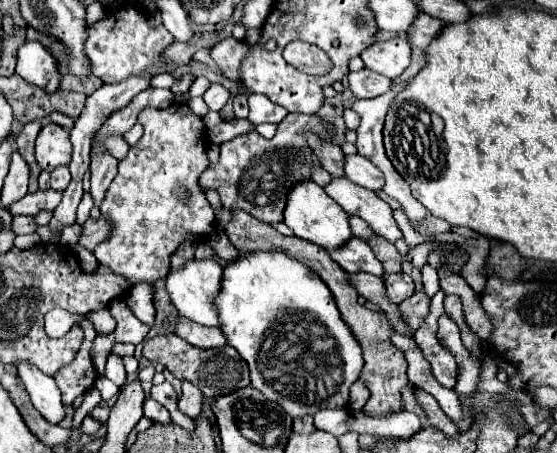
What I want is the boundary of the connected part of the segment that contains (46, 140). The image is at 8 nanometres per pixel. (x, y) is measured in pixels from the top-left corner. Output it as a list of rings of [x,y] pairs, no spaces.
[[[54,122],[44,124],[36,138],[36,160],[40,168],[52,170],[58,164],[70,164],[70,154],[72,144],[68,138],[68,130]]]

